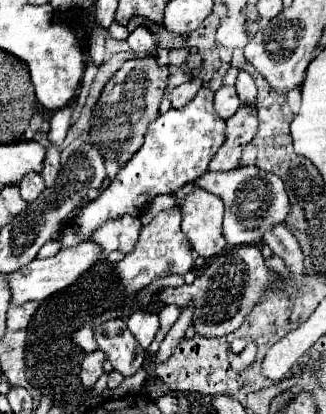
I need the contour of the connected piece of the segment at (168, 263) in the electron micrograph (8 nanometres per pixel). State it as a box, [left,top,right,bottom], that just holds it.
[115,206,193,292]

